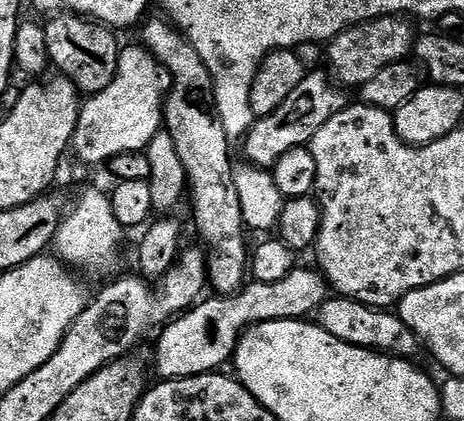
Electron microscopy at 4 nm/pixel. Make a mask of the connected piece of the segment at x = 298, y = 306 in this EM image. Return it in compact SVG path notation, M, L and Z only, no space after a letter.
M298 267L276 283L254 280L246 284L240 293L209 295L198 300L191 309L185 310L161 333L157 350L151 357L151 365L157 368L158 378L178 381L181 377L194 377L220 370L228 366L237 351L245 330L268 321L299 321L316 314L331 290L316 268Z

